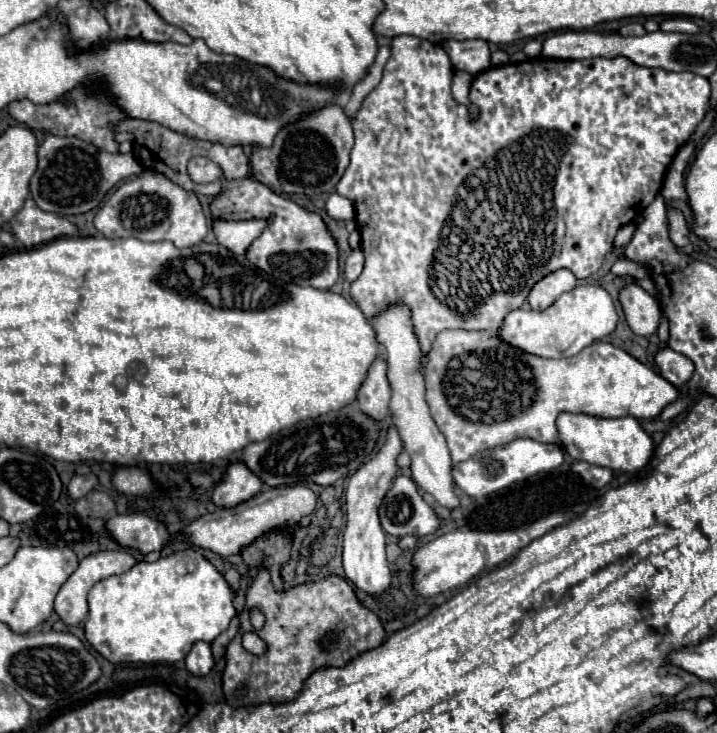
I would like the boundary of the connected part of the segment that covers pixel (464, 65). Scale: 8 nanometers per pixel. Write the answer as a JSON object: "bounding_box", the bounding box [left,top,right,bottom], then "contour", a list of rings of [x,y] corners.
{"bounding_box":[442,40,490,74],"contour":[[[448,40],[442,44],[456,70],[480,74],[490,68],[490,48],[486,40]]]}

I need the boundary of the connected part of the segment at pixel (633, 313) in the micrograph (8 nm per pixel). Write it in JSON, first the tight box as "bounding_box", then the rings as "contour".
{"bounding_box":[620,284,662,338],"contour":[[[628,284],[620,290],[620,302],[624,306],[628,326],[634,334],[650,338],[658,332],[662,308],[654,296],[636,284]]]}

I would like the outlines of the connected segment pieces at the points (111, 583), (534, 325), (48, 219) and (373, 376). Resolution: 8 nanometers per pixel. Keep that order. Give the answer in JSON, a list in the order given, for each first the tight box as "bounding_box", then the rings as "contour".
[{"bounding_box":[86,548,236,662],"contour":[[[188,548],[188,550],[182,550],[182,552],[174,552],[170,556],[164,556],[156,562],[140,562],[136,564],[132,570],[124,572],[124,574],[118,574],[118,576],[110,576],[106,580],[100,580],[88,594],[88,604],[90,604],[90,612],[88,612],[88,618],[86,618],[86,640],[94,646],[94,650],[98,650],[104,658],[108,658],[110,662],[178,662],[178,660],[184,660],[186,654],[190,652],[190,646],[194,642],[212,642],[218,634],[222,634],[228,626],[230,626],[230,620],[236,616],[236,608],[234,608],[234,592],[232,588],[228,586],[226,578],[222,576],[222,572],[216,570],[216,566],[212,562],[208,562],[198,550],[194,548]]]},{"bounding_box":[500,284,618,358],"contour":[[[584,284],[562,294],[550,308],[542,312],[522,310],[522,308],[510,312],[506,316],[504,326],[500,328],[500,338],[536,356],[562,358],[562,356],[574,356],[592,342],[606,338],[608,334],[614,332],[616,322],[618,322],[618,314],[610,294],[602,286]]]},{"bounding_box":[10,198,80,248],"contour":[[[28,198],[24,208],[10,220],[10,226],[14,236],[26,248],[46,244],[52,238],[60,238],[60,236],[80,236],[78,228],[72,222],[40,210],[32,198]]]},{"bounding_box":[356,356,390,422],"contour":[[[382,356],[376,358],[368,376],[358,392],[356,406],[376,422],[384,422],[390,414],[390,384],[386,378],[386,360]]]}]

